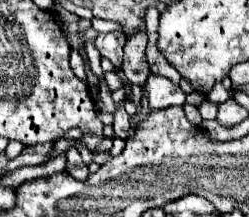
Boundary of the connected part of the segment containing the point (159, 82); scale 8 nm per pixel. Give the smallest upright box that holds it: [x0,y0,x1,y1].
[143,74,185,110]

